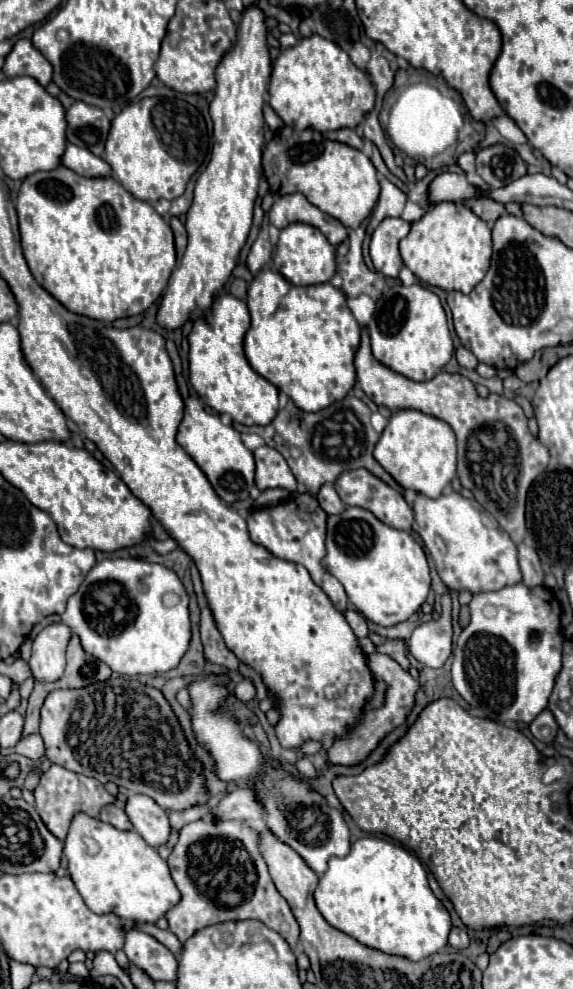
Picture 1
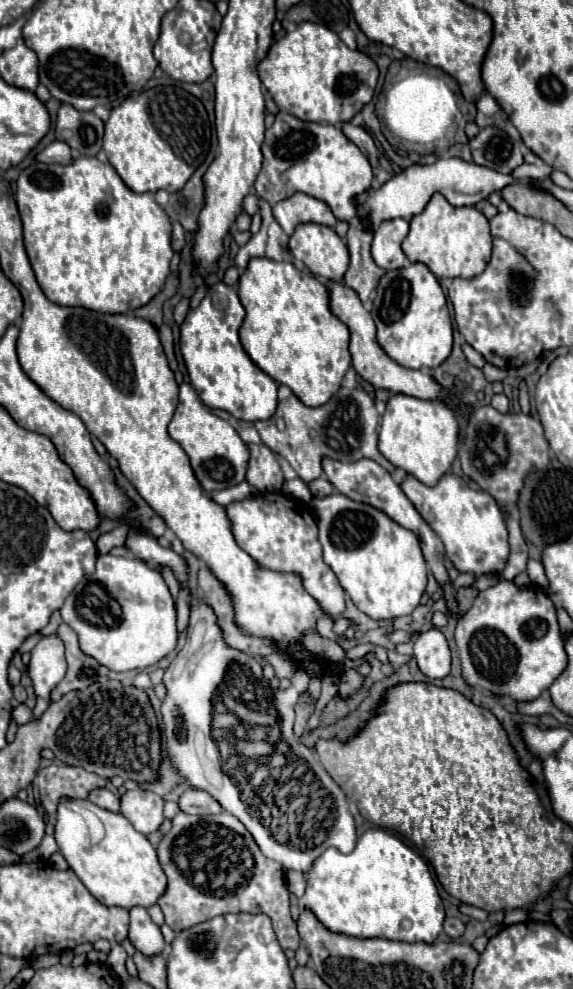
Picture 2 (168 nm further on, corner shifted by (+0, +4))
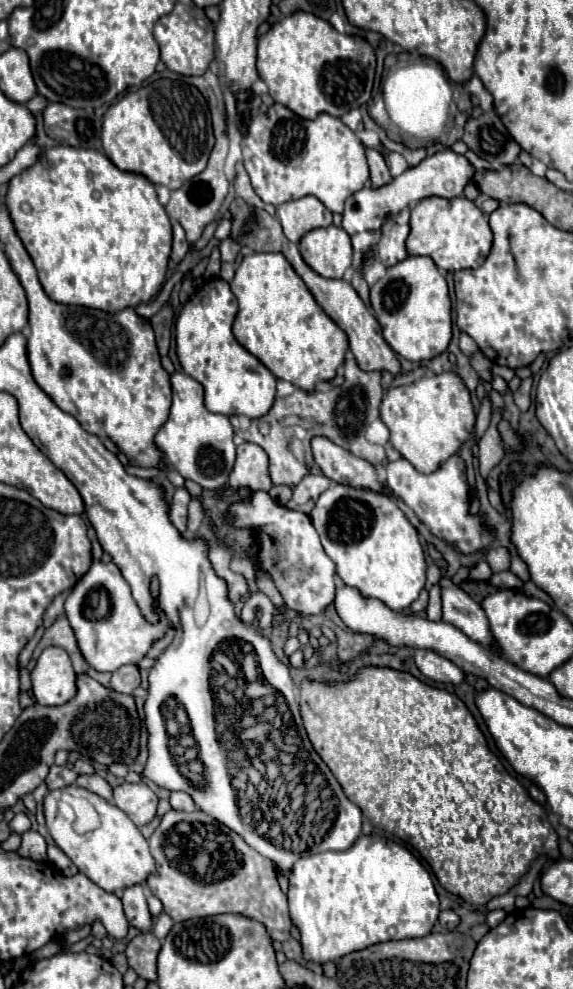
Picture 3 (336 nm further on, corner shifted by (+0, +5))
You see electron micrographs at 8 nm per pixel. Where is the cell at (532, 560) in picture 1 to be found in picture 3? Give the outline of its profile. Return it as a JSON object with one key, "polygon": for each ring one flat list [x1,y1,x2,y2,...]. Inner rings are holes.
{"polygon":[[493,547,493,549,487,549,485,553,485,561,491,565,491,569,495,573,499,571,507,571,509,569,509,551,503,549,503,547]]}

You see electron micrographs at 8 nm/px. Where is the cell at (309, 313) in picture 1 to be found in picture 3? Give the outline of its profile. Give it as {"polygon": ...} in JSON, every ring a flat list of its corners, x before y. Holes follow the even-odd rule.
{"polygon":[[253,253,243,257,229,285,239,303,233,335,275,377,305,391,313,391,317,383,335,377,349,349,347,335,317,305,303,279,281,253]]}

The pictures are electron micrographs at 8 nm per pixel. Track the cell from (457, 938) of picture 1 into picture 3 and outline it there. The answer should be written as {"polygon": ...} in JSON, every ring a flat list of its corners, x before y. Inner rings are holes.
{"polygon":[[441,911,439,913,439,923,445,931,455,931,459,925,459,917,453,911]]}

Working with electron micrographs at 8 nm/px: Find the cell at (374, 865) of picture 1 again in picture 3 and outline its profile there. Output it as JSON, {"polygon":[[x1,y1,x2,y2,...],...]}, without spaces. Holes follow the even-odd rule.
{"polygon":[[361,835,347,851,325,851,313,857,301,857,291,869,287,899,291,905,291,921,301,935,303,957,317,965,367,949,369,945,423,937,439,917,439,899,431,875,407,847,385,835]]}

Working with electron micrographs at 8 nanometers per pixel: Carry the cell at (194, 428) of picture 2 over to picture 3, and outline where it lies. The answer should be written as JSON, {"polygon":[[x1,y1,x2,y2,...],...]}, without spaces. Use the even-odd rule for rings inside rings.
{"polygon":[[175,371,169,381,173,391,169,419,157,431,155,445,185,479,199,483,203,489,217,489,229,481,229,473,235,463,233,427,229,417,205,409,203,385,193,381,193,377]]}

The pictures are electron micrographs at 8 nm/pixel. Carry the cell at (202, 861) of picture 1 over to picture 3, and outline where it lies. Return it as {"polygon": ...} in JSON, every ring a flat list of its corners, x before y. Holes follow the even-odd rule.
{"polygon":[[171,809,149,837,149,847,157,873,149,875,145,885,163,903,173,921,237,913,263,923,273,941,291,937,287,897,277,883,275,865,223,823,203,811,183,813]]}

